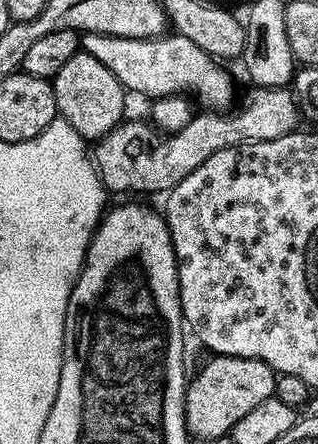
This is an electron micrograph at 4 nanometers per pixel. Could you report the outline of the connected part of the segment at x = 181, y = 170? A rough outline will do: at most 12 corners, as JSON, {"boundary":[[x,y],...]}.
{"boundary":[[289,88],[248,89],[153,140],[126,118],[91,159],[106,193],[167,194],[224,148],[298,127]]}

